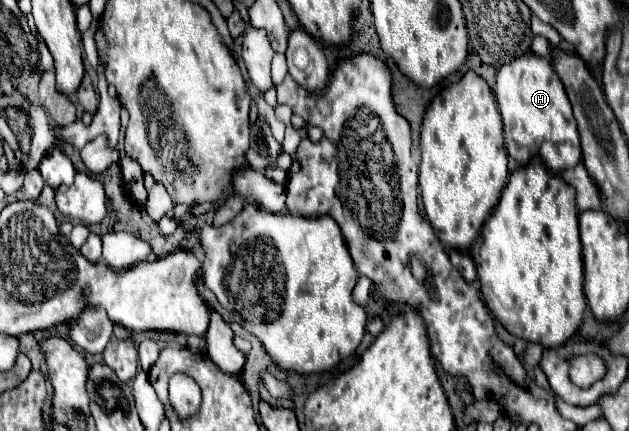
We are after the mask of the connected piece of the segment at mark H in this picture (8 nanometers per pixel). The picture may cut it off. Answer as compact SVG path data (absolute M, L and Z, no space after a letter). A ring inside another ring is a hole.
M527 54L501 66L497 72L495 100L503 116L507 152L521 166L525 166L531 156L541 156L549 172L559 174L581 162L581 144L571 102L553 64L543 56Z

